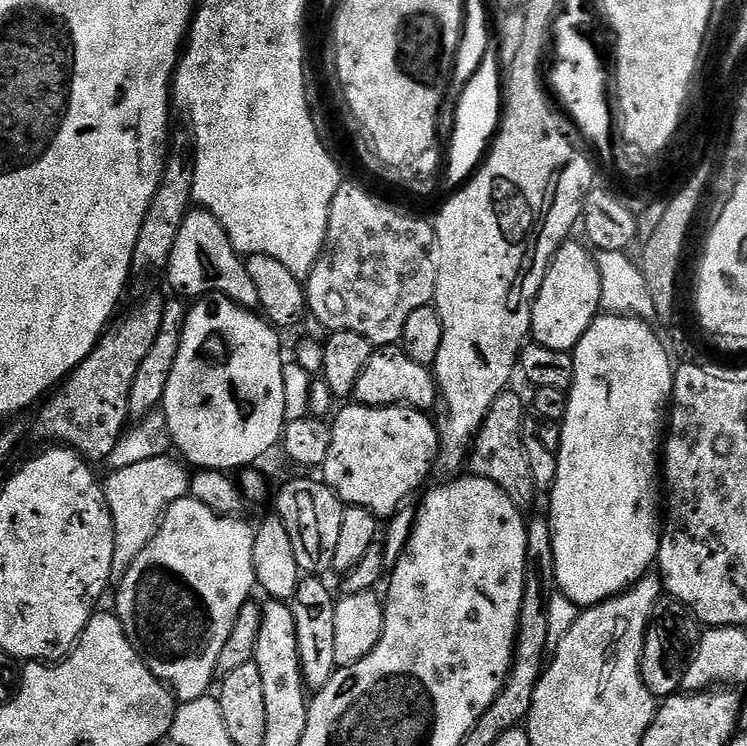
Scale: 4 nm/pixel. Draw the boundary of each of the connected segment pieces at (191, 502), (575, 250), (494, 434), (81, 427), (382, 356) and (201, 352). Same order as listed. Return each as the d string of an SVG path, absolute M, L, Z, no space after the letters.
M191 495L183 496L178 502L174 502L164 512L164 519L160 521L160 527L156 529L155 534L150 538L146 550L134 558L134 566L126 570L122 582L115 589L116 608L114 615L120 620L120 625L124 628L126 638L134 645L136 651L144 658L144 665L156 675L162 683L167 684L173 697L177 701L197 700L203 696L209 695L208 688L217 679L218 673L218 654L222 654L222 646L226 646L226 638L230 638L230 630L234 630L234 622L242 610L244 604L249 603L248 596L257 587L256 575L254 574L254 538L256 537L253 525L248 525L246 521L240 520L236 516L220 516L210 506L202 506L202 502L192 499Z
M566 242L556 251L546 278L532 301L531 339L550 350L571 353L597 316L601 315L601 282L595 255L583 243Z
M505 390L490 402L490 410L482 422L482 426L476 432L470 449L470 468L477 476L494 482L502 490L506 490L506 498L514 502L521 510L535 502L538 489L534 486L534 478L530 478L530 462L526 458L524 449L524 436L520 432L520 423L524 420L524 408L526 412L526 400L513 390Z
M148 296L120 321L117 319L92 347L90 355L47 397L40 421L34 424L35 431L37 428L48 442L79 452L89 462L107 461L129 423L130 386L134 386L134 374L138 374L138 366L142 366L162 330L164 305L163 299Z
M380 346L375 349L366 362L362 374L356 383L355 403L364 404L368 408L418 408L432 410L438 404L438 389L434 372L427 364L414 362L399 347Z
M212 296L211 298L200 298L195 301L196 304L187 309L184 317L184 329L180 335L180 345L178 346L178 358L174 358L174 370L170 370L170 382L166 382L166 394L164 395L164 403L162 411L166 416L166 422L169 424L170 434L172 435L172 443L175 451L193 469L207 470L210 472L231 473L231 468L235 470L244 470L255 460L260 460L272 447L281 443L284 435L284 426L287 421L286 416L286 390L283 389L283 370L286 363L285 357L280 357L280 336L273 325L264 319L263 315L257 314L255 311L247 310L240 304L233 303L225 296Z

